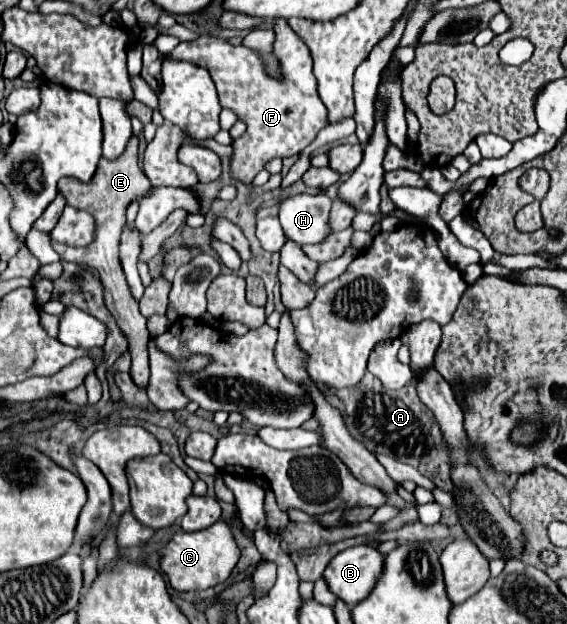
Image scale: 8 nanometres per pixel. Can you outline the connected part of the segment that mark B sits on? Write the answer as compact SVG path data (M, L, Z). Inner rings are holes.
M371 546L347 548L329 562L323 578L337 598L341 596L347 606L355 606L361 598L367 598L371 586L375 586L383 556L385 554Z

